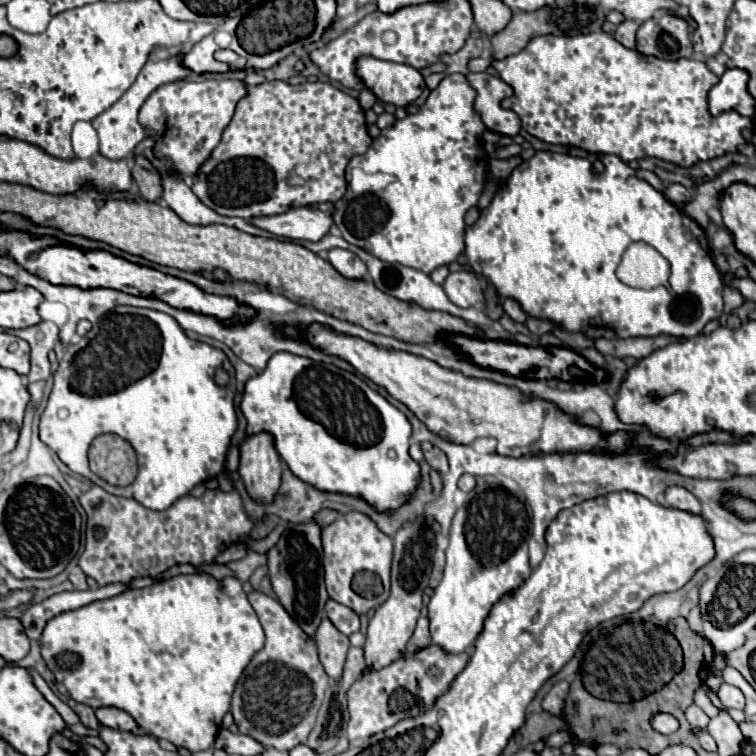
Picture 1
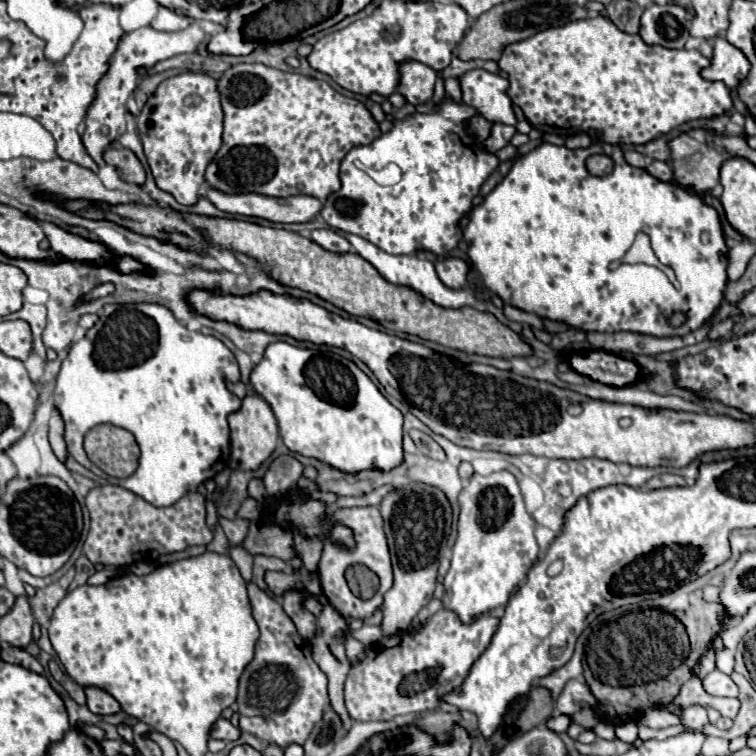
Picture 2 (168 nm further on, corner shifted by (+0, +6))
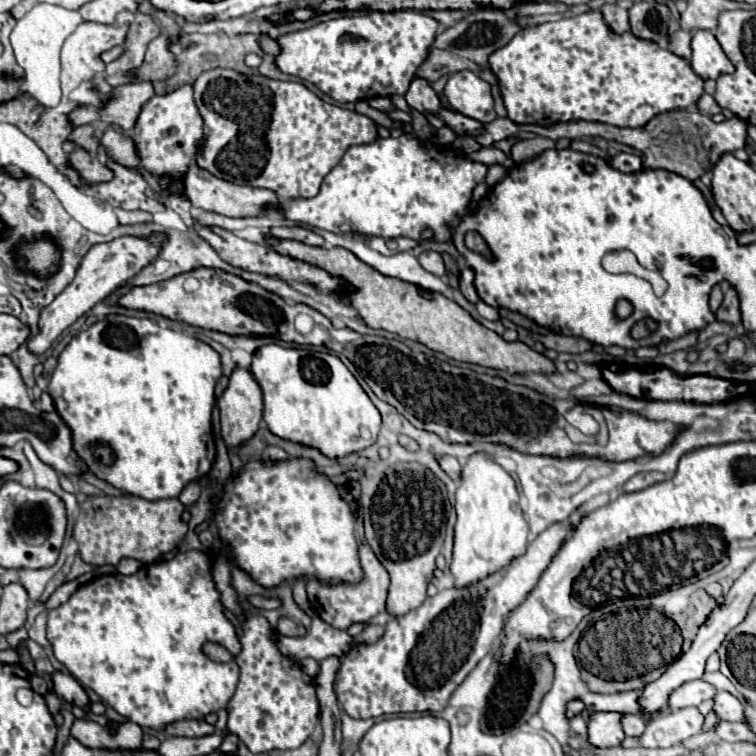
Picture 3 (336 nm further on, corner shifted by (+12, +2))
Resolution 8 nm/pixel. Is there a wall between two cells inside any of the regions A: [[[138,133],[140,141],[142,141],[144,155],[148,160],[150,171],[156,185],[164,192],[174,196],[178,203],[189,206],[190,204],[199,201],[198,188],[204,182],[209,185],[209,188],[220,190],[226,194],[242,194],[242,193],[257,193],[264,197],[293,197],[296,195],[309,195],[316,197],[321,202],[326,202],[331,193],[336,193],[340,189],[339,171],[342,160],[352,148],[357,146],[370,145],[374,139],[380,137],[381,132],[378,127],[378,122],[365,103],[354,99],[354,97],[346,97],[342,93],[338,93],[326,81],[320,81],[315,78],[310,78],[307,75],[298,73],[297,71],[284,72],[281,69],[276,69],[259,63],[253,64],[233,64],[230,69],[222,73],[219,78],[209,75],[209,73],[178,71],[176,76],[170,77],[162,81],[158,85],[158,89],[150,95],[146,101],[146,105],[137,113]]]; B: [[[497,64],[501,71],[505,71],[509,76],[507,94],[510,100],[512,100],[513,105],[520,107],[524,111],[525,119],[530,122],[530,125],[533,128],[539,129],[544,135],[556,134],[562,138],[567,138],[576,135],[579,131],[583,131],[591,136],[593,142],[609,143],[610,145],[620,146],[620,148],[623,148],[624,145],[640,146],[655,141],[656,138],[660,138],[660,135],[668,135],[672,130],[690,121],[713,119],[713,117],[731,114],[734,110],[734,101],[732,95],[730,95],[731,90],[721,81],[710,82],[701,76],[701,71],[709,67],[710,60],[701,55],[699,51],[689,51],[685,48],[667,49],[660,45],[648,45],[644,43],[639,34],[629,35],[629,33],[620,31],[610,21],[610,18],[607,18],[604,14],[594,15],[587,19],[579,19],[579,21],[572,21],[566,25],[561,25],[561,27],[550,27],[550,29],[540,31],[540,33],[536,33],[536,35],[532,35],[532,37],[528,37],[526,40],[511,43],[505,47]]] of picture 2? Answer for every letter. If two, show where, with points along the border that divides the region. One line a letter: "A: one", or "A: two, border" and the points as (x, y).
A: two, border (218, 78), (216, 88), (223, 111), (221, 144), (206, 166), (205, 181)
B: one

